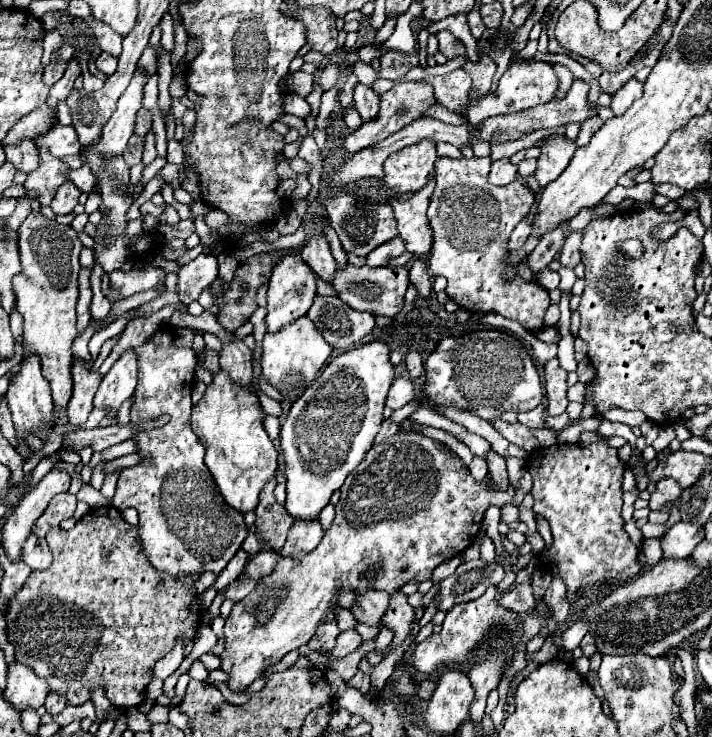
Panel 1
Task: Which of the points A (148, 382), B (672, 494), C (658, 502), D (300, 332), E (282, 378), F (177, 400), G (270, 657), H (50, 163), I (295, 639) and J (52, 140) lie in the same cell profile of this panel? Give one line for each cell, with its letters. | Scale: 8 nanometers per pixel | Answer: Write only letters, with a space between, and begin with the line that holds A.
A F
B C
D E
G I
H
J

